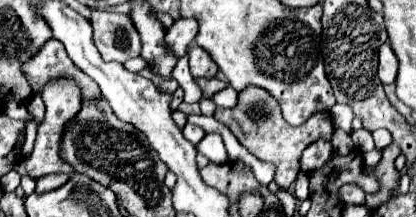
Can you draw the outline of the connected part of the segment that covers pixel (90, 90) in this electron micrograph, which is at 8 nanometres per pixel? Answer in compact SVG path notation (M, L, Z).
M50 39L30 61L22 63L22 71L34 91L38 91L44 83L48 83L48 79L58 79L68 75L80 83L82 97L92 99L100 95L96 83L88 75L84 75L78 67L74 67L74 63L68 59L68 53L64 51L64 45L56 39Z

